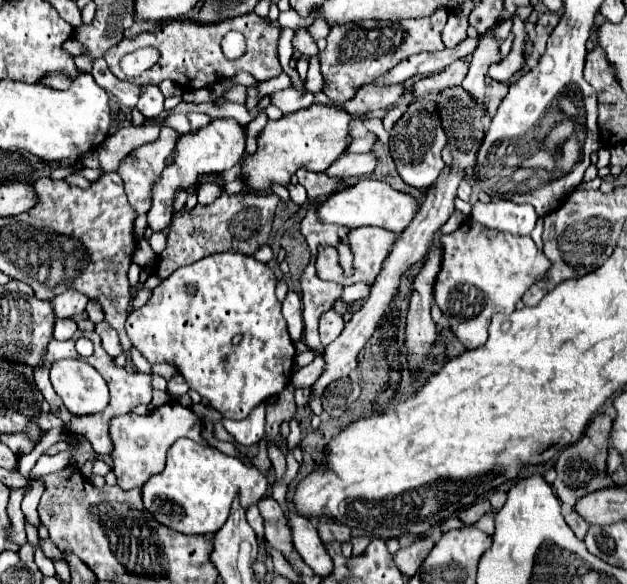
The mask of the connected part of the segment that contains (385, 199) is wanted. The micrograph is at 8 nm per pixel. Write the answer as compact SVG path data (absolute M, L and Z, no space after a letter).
M362 178L354 186L348 186L342 192L332 194L328 200L318 204L318 218L326 224L338 224L344 228L380 226L392 232L402 232L410 224L416 212L418 212L418 202L410 194L398 192L392 186L372 178Z

